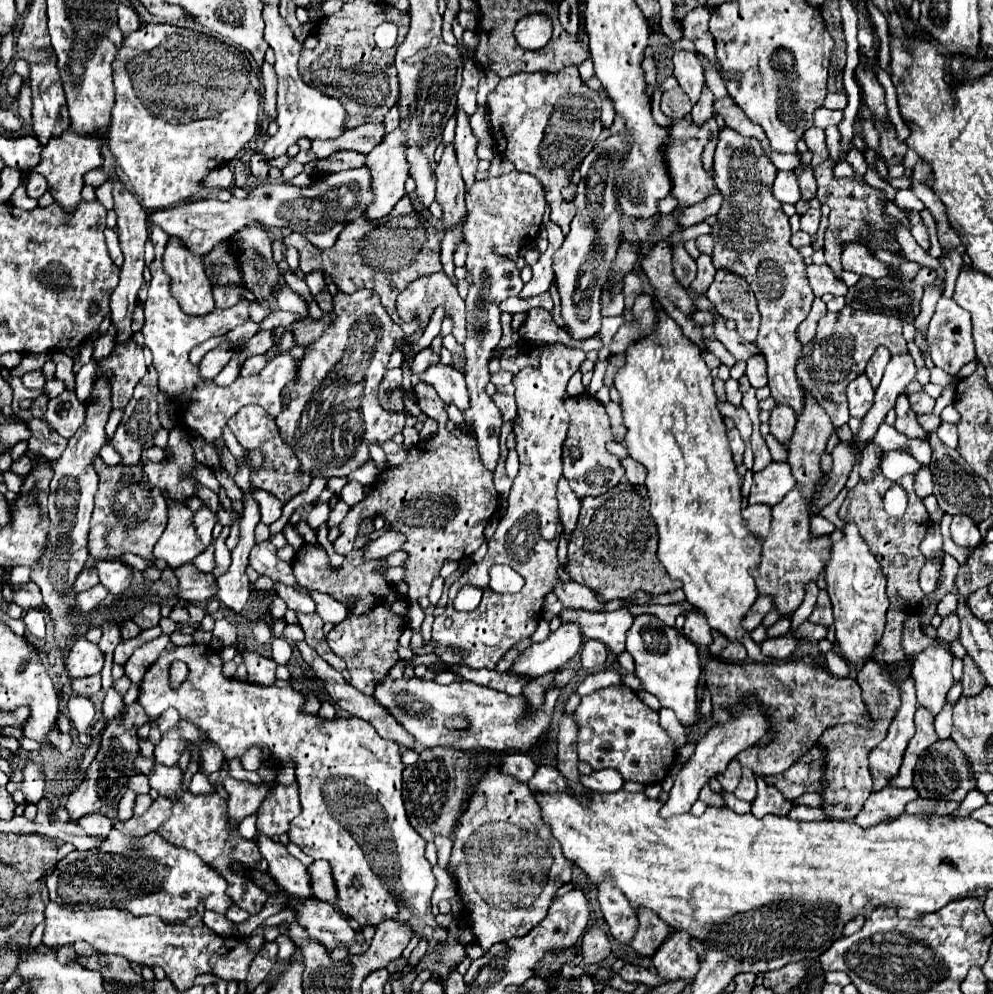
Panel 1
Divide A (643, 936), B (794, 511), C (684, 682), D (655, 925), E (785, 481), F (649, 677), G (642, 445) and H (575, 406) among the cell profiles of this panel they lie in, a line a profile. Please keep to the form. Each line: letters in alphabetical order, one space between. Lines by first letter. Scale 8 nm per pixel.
A D
B
C F
E
G
H

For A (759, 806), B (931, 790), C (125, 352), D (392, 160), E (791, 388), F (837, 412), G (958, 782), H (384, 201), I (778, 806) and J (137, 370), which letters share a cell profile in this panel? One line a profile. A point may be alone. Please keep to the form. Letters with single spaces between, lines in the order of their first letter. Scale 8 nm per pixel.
A I
B G
C J
D H
E
F

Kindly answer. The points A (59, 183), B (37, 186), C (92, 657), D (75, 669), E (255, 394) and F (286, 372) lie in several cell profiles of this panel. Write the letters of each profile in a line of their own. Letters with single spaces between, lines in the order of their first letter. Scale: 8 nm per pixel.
A
B
C D
E F

